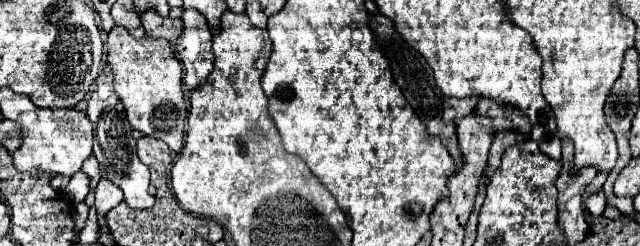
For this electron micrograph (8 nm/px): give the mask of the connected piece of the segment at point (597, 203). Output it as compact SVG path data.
M599 191L597 195L591 195L591 197L585 201L585 207L587 207L587 209L589 209L589 213L591 213L591 215L595 215L595 217L603 215L605 205L607 205L607 201L605 201L605 197L603 197L603 191Z

